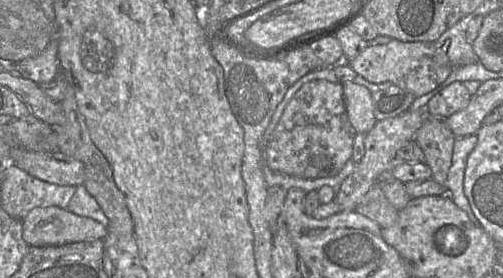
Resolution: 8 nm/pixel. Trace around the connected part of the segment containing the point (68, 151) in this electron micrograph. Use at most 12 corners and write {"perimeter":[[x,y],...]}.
{"perimeter":[[69,84],[58,151],[83,163],[83,185],[108,217],[108,232],[134,235],[110,164],[91,140]]}

